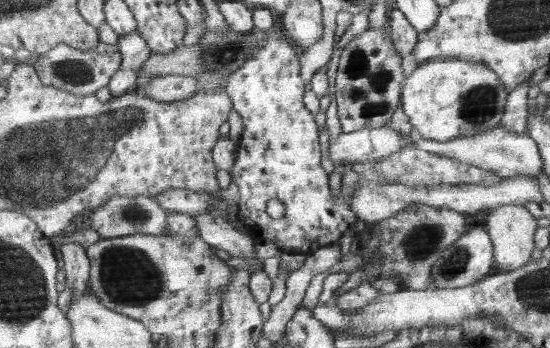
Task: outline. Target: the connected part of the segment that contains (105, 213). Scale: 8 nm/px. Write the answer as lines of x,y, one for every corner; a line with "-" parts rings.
116,196
104,202
100,209
92,211
90,224
100,232
102,239
120,238
129,235
146,234
155,236
170,235
168,218
171,213
166,211
154,196

